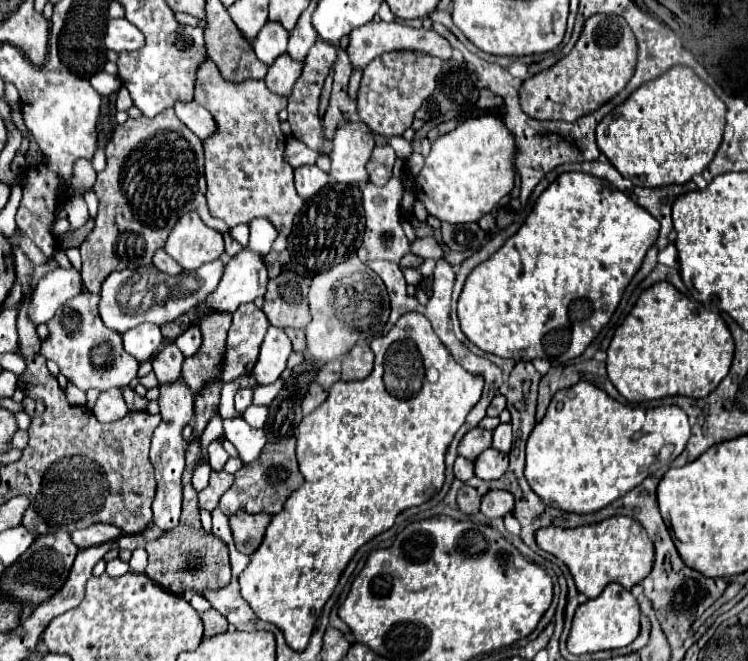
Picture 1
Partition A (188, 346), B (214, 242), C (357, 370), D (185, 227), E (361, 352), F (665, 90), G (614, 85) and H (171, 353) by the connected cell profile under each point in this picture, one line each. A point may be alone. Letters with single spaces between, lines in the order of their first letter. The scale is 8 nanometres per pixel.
A
B D
C E
F
G
H

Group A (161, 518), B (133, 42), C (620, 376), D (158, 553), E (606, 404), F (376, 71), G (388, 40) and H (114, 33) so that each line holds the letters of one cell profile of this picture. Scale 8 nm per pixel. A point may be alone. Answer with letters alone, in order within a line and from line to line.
A
B H
C
D
E
F
G

